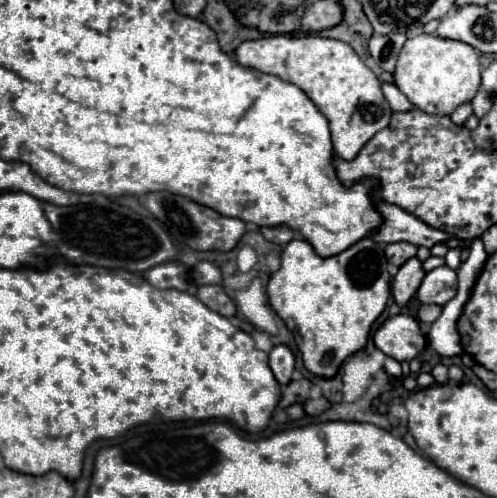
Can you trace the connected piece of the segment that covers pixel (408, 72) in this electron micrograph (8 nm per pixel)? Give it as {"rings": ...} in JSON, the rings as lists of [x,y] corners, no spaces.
{"rings":[[[418,34],[406,40],[398,56],[394,84],[416,108],[428,114],[452,114],[460,104],[470,102],[480,88],[478,52],[464,42],[434,34]]]}

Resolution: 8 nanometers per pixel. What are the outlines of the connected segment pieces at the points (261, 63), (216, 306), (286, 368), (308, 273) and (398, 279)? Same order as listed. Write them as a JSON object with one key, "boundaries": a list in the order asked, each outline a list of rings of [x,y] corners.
{"boundaries":[[[[276,34],[242,42],[236,48],[236,62],[296,84],[328,118],[332,146],[342,160],[354,160],[360,148],[390,124],[392,110],[380,90],[378,78],[346,42],[320,36],[294,38],[290,34]]],[[[200,286],[198,288],[198,294],[196,294],[210,310],[226,316],[226,318],[232,318],[236,314],[236,306],[234,302],[228,298],[228,294],[224,292],[222,286]]],[[[280,344],[280,346],[272,348],[272,352],[270,352],[270,368],[272,368],[276,380],[282,386],[292,380],[294,366],[296,366],[296,360],[294,360],[294,354],[292,354],[292,350],[288,346]]],[[[364,236],[360,242],[352,244],[348,250],[332,258],[322,258],[314,252],[310,242],[296,238],[282,248],[282,264],[276,272],[270,274],[266,292],[268,292],[270,306],[294,332],[296,344],[304,358],[304,366],[318,376],[330,378],[338,372],[338,366],[350,354],[366,346],[374,320],[386,308],[386,300],[390,296],[390,274],[386,270],[384,248],[382,244],[374,242],[370,236]]],[[[410,258],[408,262],[404,262],[404,266],[400,266],[398,274],[392,280],[392,296],[400,306],[408,304],[408,300],[416,294],[424,274],[426,272],[418,258]]]]}

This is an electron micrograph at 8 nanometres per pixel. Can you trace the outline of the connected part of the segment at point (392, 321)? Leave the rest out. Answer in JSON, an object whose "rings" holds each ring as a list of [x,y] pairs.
{"rings":[[[406,314],[386,318],[384,324],[374,332],[372,340],[378,350],[398,362],[416,358],[426,346],[426,338],[420,332],[418,320]]]}

